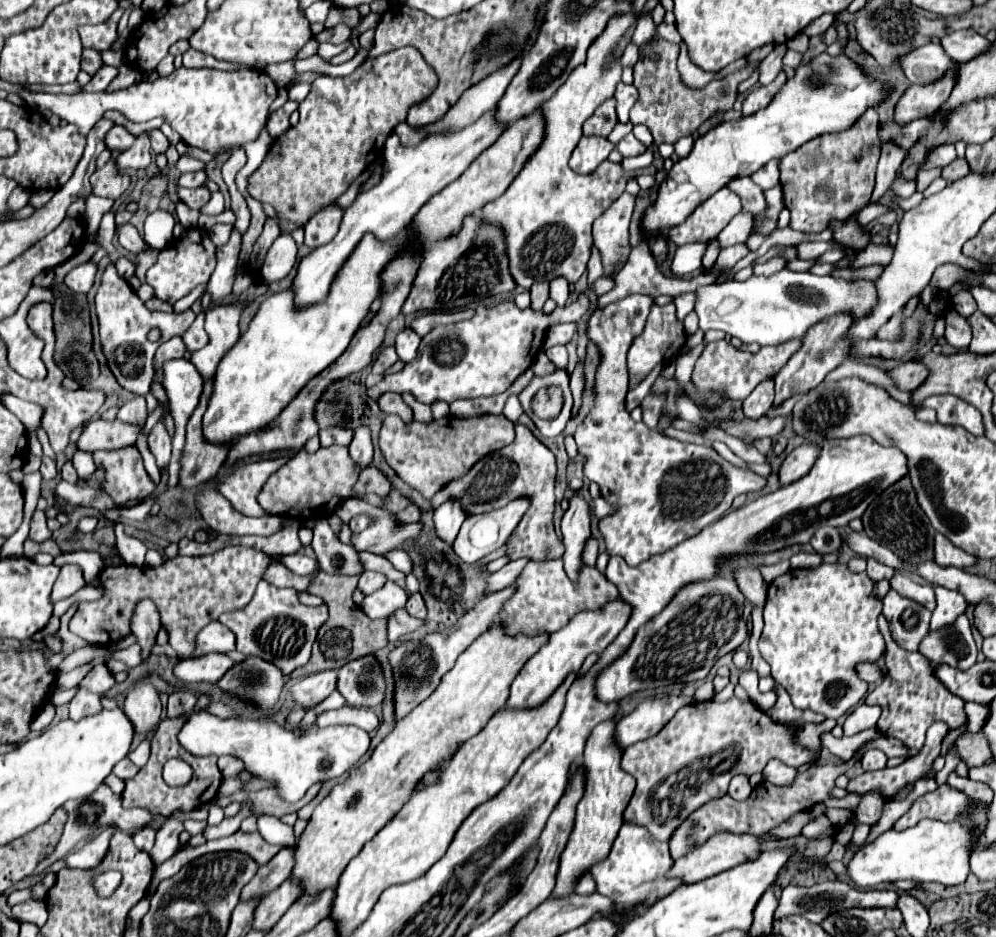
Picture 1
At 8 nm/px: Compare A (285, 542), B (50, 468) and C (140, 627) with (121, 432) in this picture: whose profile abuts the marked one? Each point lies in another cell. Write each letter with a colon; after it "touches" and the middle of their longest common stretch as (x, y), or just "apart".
A: apart
B: apart
C: apart

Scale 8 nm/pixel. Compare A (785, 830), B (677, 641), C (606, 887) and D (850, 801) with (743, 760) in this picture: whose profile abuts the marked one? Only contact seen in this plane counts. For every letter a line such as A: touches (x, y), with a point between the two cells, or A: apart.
A: apart
B: apart
C: touches (647, 831)
D: apart

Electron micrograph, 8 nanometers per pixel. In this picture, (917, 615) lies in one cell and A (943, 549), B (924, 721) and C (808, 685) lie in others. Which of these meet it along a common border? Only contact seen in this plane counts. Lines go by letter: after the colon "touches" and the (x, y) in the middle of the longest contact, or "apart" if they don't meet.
A: apart
B: touches (893, 638)
C: touches (881, 606)

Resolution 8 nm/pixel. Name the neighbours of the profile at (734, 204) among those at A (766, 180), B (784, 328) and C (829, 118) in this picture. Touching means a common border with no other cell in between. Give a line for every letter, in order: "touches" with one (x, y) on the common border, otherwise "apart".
A: apart
B: apart
C: touches (694, 209)

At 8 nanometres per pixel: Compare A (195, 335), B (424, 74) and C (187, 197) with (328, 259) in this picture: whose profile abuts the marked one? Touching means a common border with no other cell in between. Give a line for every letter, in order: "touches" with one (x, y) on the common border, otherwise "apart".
A: apart
B: touches (385, 142)
C: apart

